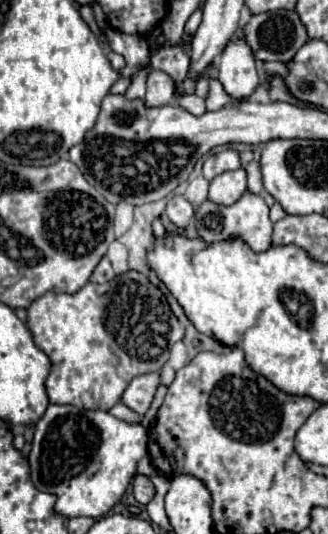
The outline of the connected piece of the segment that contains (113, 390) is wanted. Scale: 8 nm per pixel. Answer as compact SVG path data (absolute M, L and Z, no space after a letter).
M128 271L128 273L122 273L118 275L114 281L108 281L106 285L94 285L94 283L88 283L84 285L78 293L74 295L66 295L66 293L46 293L44 297L36 299L30 307L28 307L28 329L32 331L32 337L34 337L34 343L50 357L50 363L52 363L52 369L50 369L50 375L48 375L48 381L46 381L46 391L48 391L48 397L50 397L50 403L52 405L74 405L74 407L82 407L82 409L92 409L92 411L110 411L114 405L118 405L122 401L122 395L126 391L126 387L130 385L130 381L138 375L146 375L146 373L152 373L152 371L160 371L162 365L168 361L168 355L170 355L170 349L176 341L182 341L184 339L184 329L180 327L178 319L174 317L174 313L170 311L170 305L168 301L164 299L164 295L160 293L158 287L154 287L150 281L146 281L146 277L142 277L140 273L134 273L134 271Z

